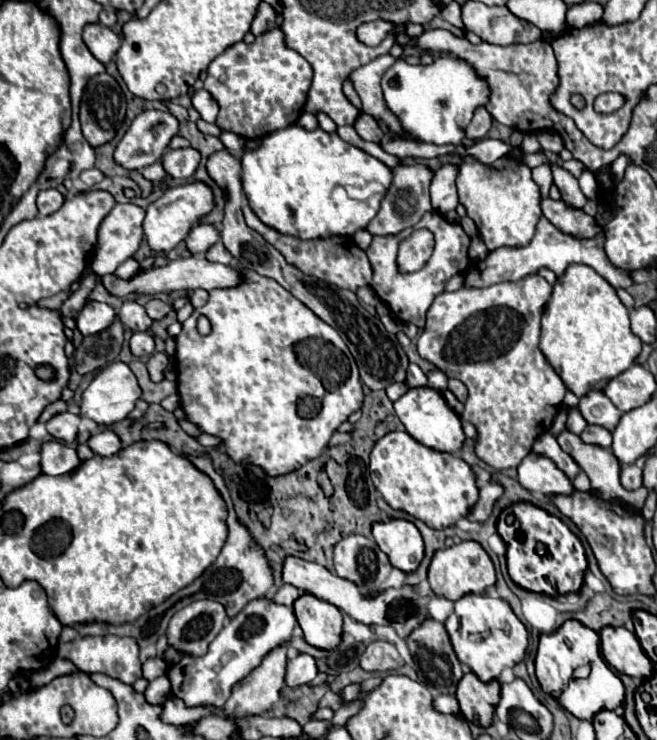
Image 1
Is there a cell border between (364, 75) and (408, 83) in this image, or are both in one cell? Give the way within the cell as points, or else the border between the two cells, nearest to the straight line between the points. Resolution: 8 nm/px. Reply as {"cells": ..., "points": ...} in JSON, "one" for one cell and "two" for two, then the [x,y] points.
{"cells":"two","points":[[396,59],[395,63],[382,77],[381,86],[382,99],[385,99],[386,109],[398,119],[398,123],[401,123],[402,137]]}

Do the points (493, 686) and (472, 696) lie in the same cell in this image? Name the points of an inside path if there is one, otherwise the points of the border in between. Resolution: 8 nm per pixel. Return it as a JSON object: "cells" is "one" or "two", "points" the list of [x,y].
{"cells":"one","points":[[485,695]]}

